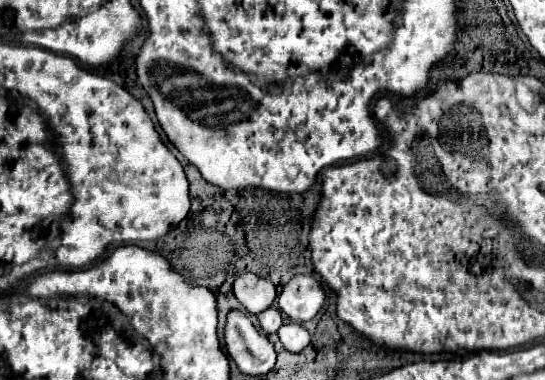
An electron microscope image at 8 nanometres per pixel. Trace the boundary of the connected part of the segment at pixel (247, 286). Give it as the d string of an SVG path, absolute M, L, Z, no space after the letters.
M242 273L234 281L234 295L246 307L248 313L258 315L274 303L276 287L256 273Z

